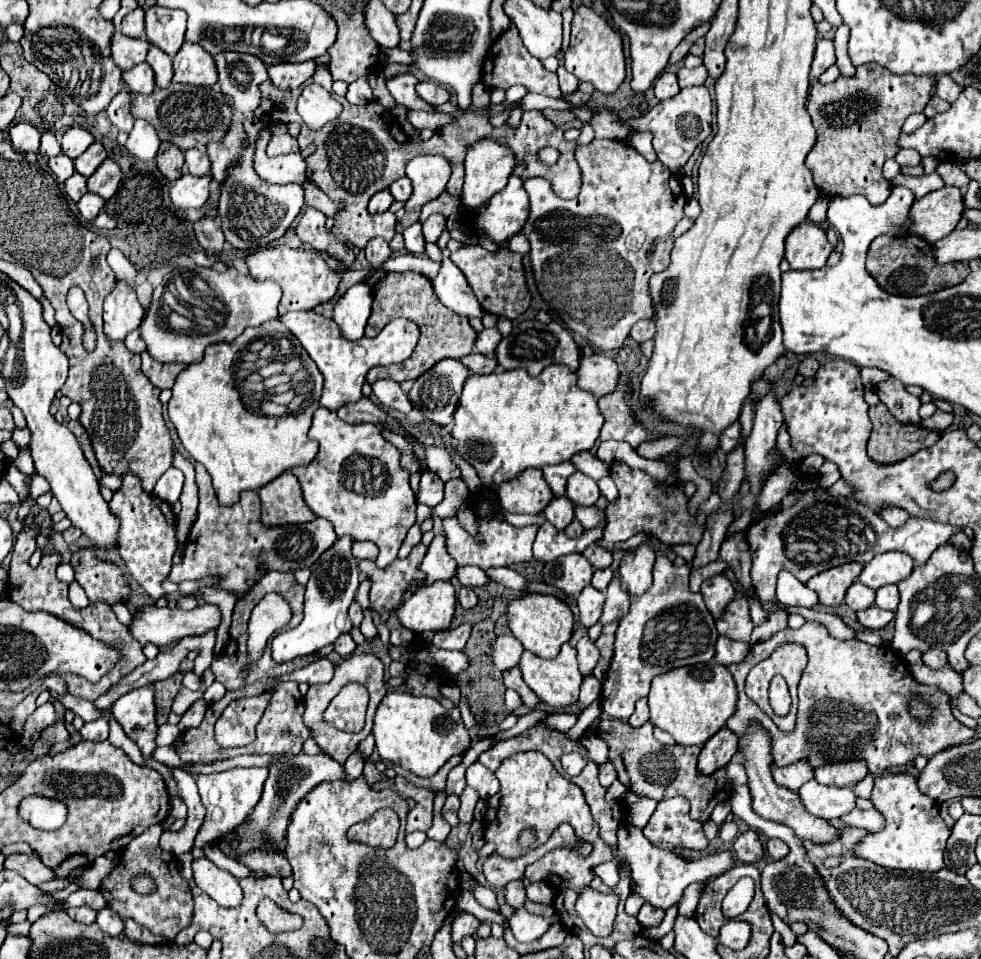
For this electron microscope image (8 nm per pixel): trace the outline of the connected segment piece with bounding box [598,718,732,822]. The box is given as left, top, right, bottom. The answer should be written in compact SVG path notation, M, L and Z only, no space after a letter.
M604 718L598 726L598 736L604 738L610 746L610 762L618 766L618 780L632 792L654 798L654 800L668 800L674 796L684 796L690 800L690 816L694 820L706 822L710 818L712 808L728 800L732 794L732 786L728 784L724 770L716 770L714 774L700 774L698 772L698 754L700 748L692 746L674 746L666 748L654 738L652 722L642 724L640 728L632 728L628 722Z

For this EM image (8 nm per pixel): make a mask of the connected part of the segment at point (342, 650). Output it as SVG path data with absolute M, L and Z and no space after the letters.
M342 634L342 636L334 642L334 650L336 650L338 654L342 654L342 656L350 656L350 654L354 654L354 650L356 650L356 642L352 640L350 634Z

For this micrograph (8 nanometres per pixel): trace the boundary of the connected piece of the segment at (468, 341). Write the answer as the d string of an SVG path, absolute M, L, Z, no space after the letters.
M388 272L374 288L374 301L372 304L372 312L365 328L365 336L373 338L377 336L381 330L391 320L396 318L408 318L412 322L416 322L420 326L420 342L414 348L412 356L406 362L400 364L392 364L392 366L376 366L368 372L368 382L374 384L376 380L382 378L392 378L396 382L406 382L406 380L416 380L418 376L422 376L428 368L432 368L436 362L440 362L442 358L462 358L468 356L474 350L474 342L476 342L476 330L470 326L468 318L458 316L454 310L446 308L438 296L432 290L432 284L426 276L418 274L418 272L404 272L404 274L396 274L396 272Z

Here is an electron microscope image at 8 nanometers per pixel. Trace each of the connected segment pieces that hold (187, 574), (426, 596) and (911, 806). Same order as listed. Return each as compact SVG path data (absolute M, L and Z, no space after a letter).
M196 462L196 484L200 494L200 506L196 514L196 522L190 528L184 558L170 570L168 580L202 580L202 578L218 578L214 588L230 590L242 600L256 582L272 570L278 572L296 572L300 568L310 568L324 550L328 550L336 542L336 534L332 524L324 518L316 518L306 524L286 524L286 526L264 526L260 520L260 496L258 492L242 492L236 506L220 506L212 488L212 480L208 472Z
M434 582L398 606L398 620L412 632L448 630L454 618L456 592L450 582Z
M888 774L874 780L874 790L870 800L876 810L886 818L886 826L880 832L868 834L858 846L856 854L868 858L874 864L898 870L918 870L918 872L938 872L944 868L944 850L950 836L950 828L940 816L940 804L924 796L918 790L916 778L910 774Z

